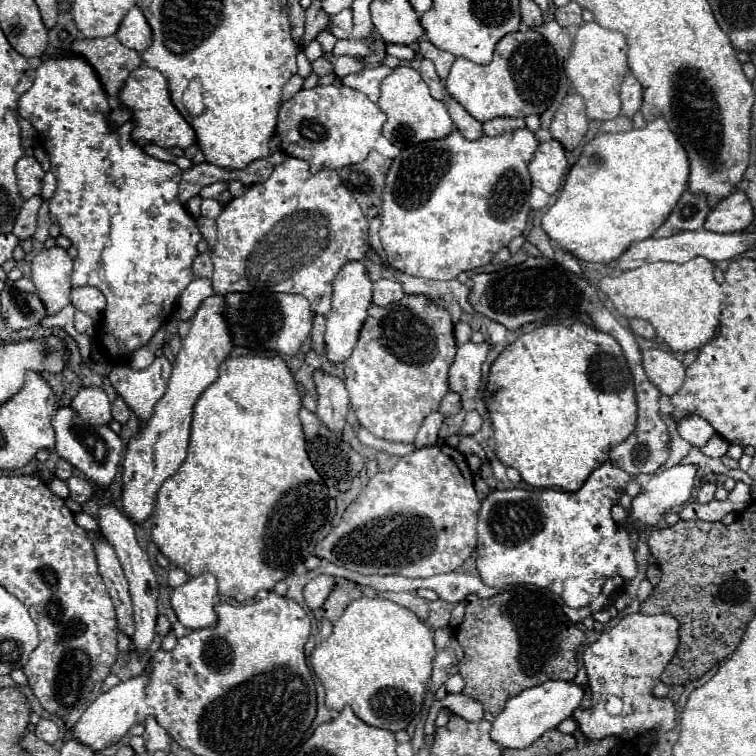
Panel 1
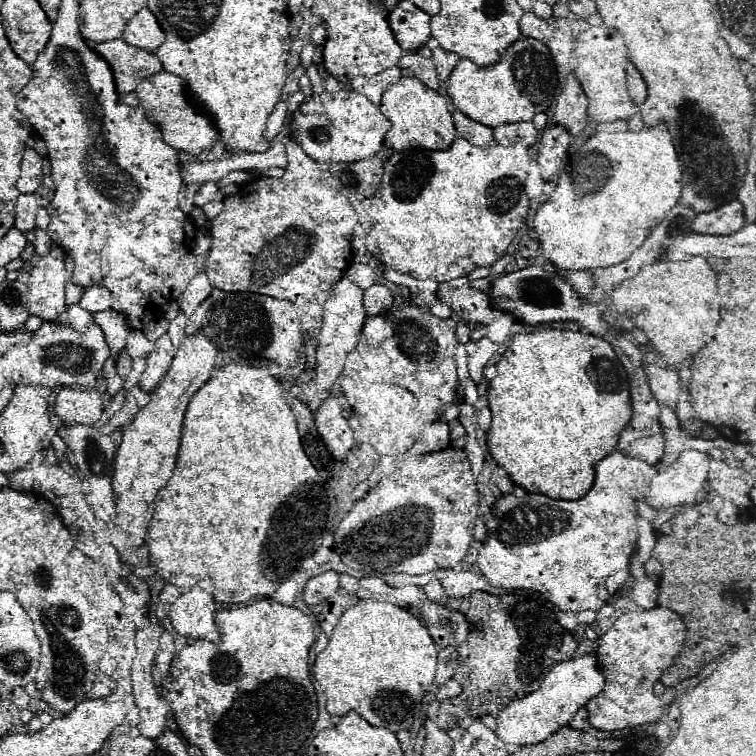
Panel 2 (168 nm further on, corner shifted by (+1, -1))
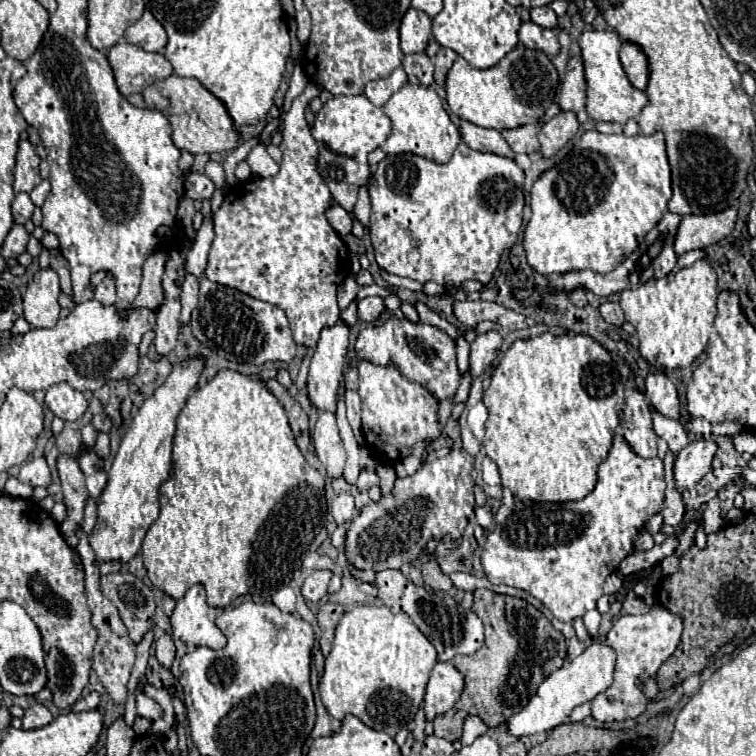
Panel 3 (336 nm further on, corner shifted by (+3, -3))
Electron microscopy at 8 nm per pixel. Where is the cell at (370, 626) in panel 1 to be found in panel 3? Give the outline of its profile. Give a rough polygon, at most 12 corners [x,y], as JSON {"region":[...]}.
{"region":[[347,611],[319,691],[395,737],[437,651],[405,613]]}

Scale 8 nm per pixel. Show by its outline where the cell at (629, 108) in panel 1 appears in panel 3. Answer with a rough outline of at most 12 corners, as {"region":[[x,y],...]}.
{"region":[[621,43],[621,63],[633,83],[643,91],[649,81],[649,63],[641,47]]}

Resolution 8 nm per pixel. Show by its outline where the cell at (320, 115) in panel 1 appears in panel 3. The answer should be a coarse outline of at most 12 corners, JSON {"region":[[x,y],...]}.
{"region":[[365,95],[329,99],[311,133],[365,163],[391,119]]}

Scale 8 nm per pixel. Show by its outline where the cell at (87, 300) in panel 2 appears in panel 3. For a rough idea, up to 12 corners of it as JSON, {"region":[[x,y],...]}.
{"region":[[111,273],[95,287],[95,299],[113,305],[115,279]]}

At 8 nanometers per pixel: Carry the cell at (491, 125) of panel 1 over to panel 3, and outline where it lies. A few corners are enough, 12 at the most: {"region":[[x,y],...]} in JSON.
{"region":[[537,127],[501,131],[515,153],[537,153]]}

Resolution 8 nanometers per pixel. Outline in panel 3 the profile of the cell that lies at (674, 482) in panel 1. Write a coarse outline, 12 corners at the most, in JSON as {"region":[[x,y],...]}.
{"region":[[697,439],[679,451],[675,481],[689,491],[711,471],[717,443]]}

